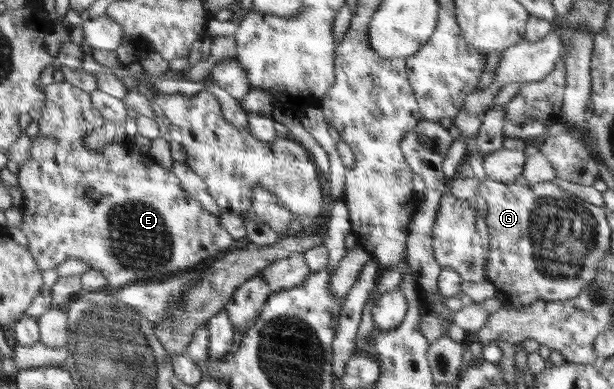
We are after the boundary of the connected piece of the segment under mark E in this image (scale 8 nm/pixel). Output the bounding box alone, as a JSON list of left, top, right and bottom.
[17,81,233,287]

